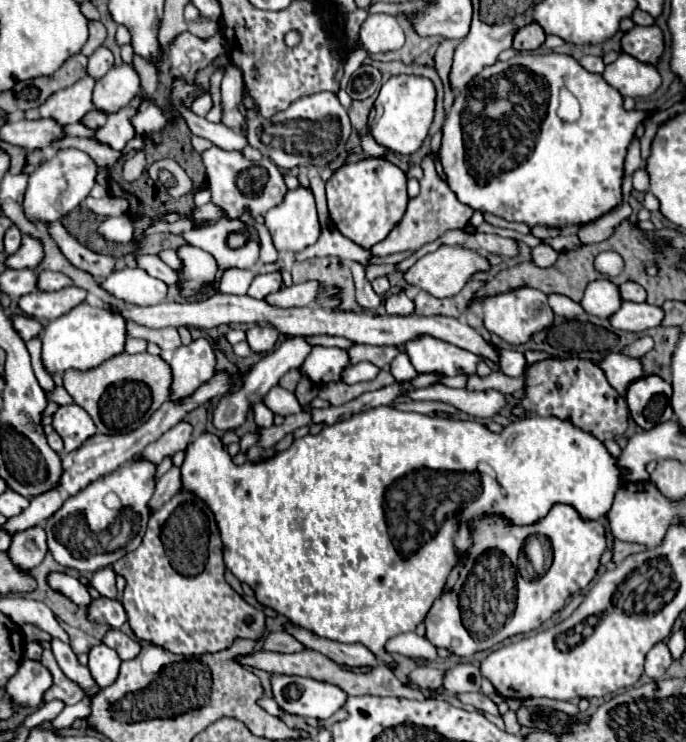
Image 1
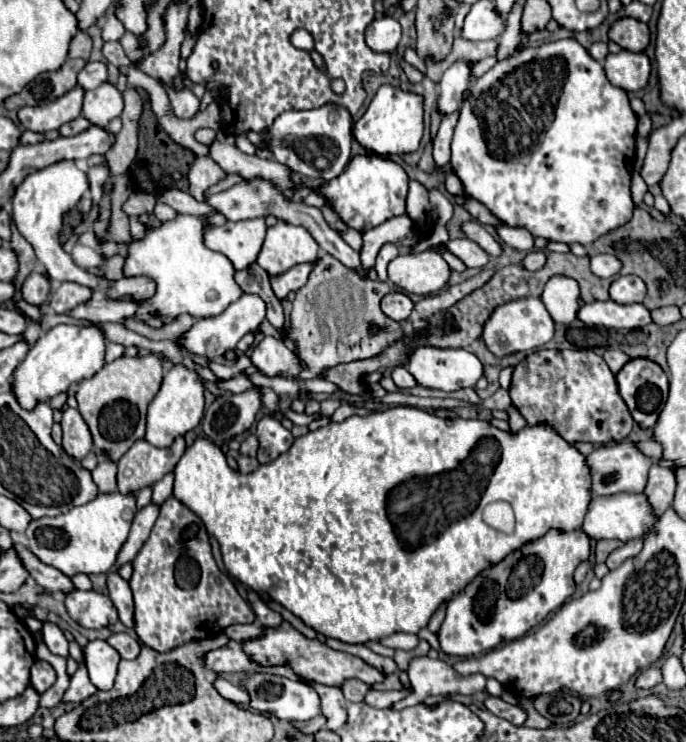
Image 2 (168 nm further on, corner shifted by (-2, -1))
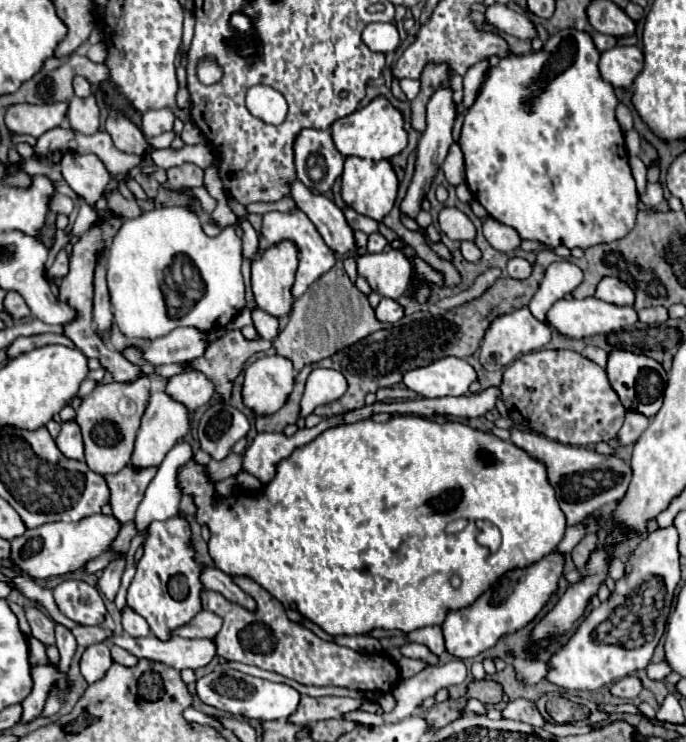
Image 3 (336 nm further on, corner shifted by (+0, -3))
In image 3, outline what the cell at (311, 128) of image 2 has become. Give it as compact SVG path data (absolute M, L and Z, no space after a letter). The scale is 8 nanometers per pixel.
M305 129L293 143L297 177L317 193L327 193L343 171L345 157L333 147L329 131Z

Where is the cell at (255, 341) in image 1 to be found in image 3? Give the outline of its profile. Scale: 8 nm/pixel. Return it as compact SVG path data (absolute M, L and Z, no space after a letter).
M265 355L245 369L243 399L255 415L281 409L295 383L295 369L283 355Z

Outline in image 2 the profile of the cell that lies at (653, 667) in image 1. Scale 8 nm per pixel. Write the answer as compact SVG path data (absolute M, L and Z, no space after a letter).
M649 667L649 669L641 671L635 679L637 689L651 689L657 683L661 683L661 669L657 669L657 667Z

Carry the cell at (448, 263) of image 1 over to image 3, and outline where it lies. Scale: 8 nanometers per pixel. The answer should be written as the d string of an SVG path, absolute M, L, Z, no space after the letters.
M389 249L377 255L359 257L357 271L367 277L371 289L381 297L399 299L413 277L413 263L399 249Z

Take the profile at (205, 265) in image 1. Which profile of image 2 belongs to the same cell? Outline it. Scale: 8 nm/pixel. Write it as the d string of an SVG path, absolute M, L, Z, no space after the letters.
M177 215L171 221L163 221L159 227L147 229L141 239L133 239L127 245L123 275L143 275L155 281L153 297L139 301L135 313L137 321L155 329L165 327L169 319L181 313L189 313L195 319L217 317L243 295L243 289L235 283L235 267L231 261L205 247L203 223L195 215Z

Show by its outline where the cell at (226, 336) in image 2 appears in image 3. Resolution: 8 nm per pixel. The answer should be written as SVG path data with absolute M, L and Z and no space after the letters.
M177 327L177 331L151 341L151 345L143 351L143 357L151 365L183 363L201 357L209 345L209 331L197 331L197 327Z

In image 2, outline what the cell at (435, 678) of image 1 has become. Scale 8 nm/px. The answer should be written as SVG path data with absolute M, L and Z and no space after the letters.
M403 689L403 691L369 691L363 699L365 705L369 707L375 707L375 709L385 709L389 707L391 703L395 701L401 701L405 695L409 695L411 691L409 689Z

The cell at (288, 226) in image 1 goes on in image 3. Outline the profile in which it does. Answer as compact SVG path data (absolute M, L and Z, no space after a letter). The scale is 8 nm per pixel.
M283 239L275 245L271 245L269 249L265 249L257 261L251 261L251 287L253 287L253 295L255 301L259 305L259 309L275 315L275 317L283 317L289 313L291 309L291 285L295 281L295 269L299 263L299 255L297 255L297 247L293 241Z

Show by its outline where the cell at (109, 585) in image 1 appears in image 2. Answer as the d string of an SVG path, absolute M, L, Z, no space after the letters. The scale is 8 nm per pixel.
M113 571L107 577L107 587L109 587L109 597L117 609L119 621L125 627L133 629L135 627L135 623L133 623L133 595L131 595L129 583L125 579L121 579L121 575L117 571Z

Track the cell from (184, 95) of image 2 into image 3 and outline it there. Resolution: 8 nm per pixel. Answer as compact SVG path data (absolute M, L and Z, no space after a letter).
M163 107L163 109L149 109L143 113L143 135L147 139L151 137L157 137L165 131L171 131L173 129L173 121L175 121L175 115L169 107Z

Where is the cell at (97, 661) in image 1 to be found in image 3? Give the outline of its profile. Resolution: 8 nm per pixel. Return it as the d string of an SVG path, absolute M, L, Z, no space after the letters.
M93 643L85 649L81 657L81 675L85 677L87 683L95 683L97 679L105 677L105 671L113 665L111 653L107 643Z

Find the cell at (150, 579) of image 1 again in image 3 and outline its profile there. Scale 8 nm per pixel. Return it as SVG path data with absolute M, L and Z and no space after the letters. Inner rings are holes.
M181 513L173 519L153 521L149 525L149 535L143 543L143 557L137 563L137 573L127 591L127 605L149 623L153 637L171 639L177 627L189 623L203 609L201 591L205 587L199 579L203 569L205 565L197 563L195 549L191 547L189 521ZM171 583L175 583L175 587L179 589L171 589Z

